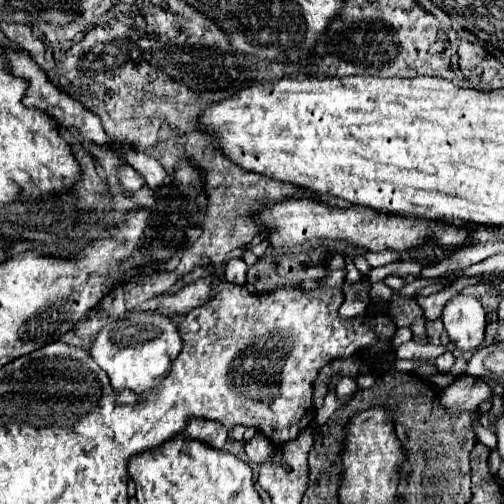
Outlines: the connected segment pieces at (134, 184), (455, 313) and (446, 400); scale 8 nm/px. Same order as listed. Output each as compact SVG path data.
M123 165L119 169L119 181L129 193L135 193L145 185L145 177L141 173L137 173L131 165Z
M457 295L443 309L445 331L455 349L477 351L485 339L485 311L475 297Z
M459 377L453 385L441 391L441 403L451 413L461 411L475 411L483 401L489 401L493 397L493 387L487 385L479 377Z

